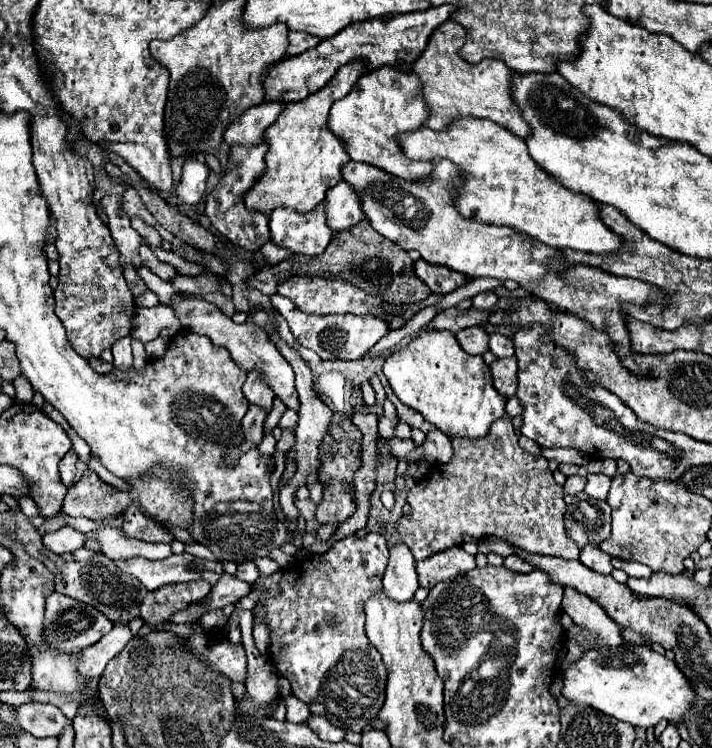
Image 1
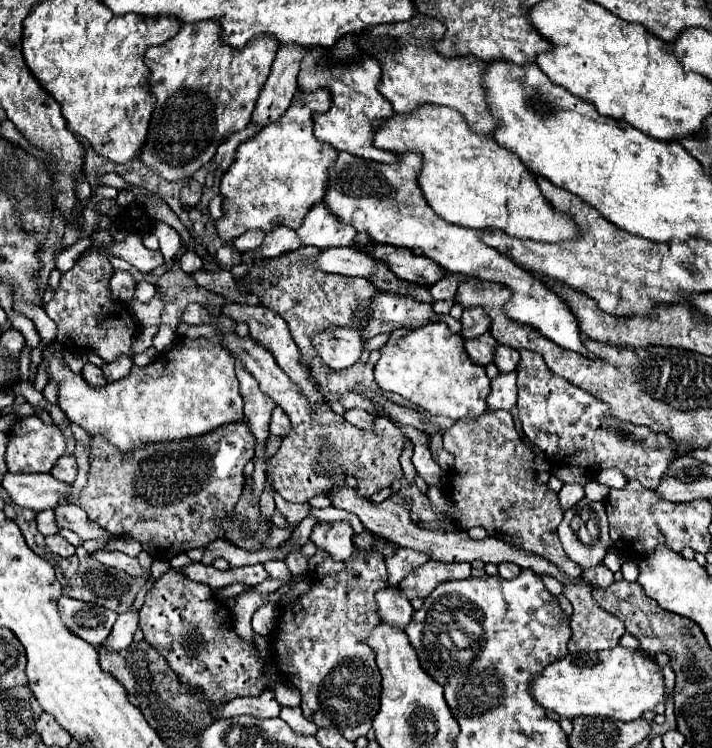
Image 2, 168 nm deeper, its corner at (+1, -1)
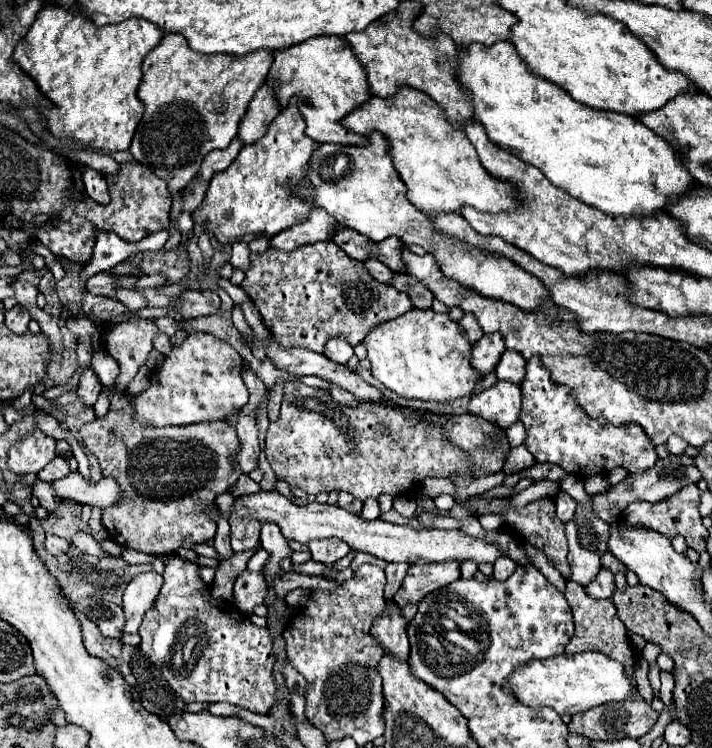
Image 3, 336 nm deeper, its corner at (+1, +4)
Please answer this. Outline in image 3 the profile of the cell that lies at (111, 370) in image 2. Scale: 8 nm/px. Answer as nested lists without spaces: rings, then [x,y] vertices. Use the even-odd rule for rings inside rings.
[[[104,350],[94,352],[94,356],[92,356],[92,368],[94,368],[96,376],[100,378],[100,382],[104,386],[112,386],[114,380],[116,380],[116,376],[118,376],[118,372],[120,372],[118,362],[110,354],[106,354]]]

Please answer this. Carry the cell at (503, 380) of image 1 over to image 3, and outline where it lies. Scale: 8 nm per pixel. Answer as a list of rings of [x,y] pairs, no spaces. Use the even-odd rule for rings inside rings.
[[[500,380],[492,388],[476,394],[468,404],[468,412],[508,428],[518,420],[520,414],[520,386]]]

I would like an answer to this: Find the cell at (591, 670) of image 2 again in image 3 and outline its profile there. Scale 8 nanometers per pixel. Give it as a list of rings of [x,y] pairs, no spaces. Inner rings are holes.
[[[580,652],[572,656],[560,654],[554,658],[530,660],[510,676],[510,690],[514,690],[514,696],[522,704],[534,708],[550,706],[558,714],[574,716],[594,706],[622,702],[636,692],[636,686],[632,684],[630,676],[626,674],[626,668],[618,660],[602,652]]]

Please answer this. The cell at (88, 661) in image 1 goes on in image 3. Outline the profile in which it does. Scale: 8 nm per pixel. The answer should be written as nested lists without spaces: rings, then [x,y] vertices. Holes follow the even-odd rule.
[[[146,572],[138,574],[124,590],[124,616],[126,616],[126,626],[124,634],[136,634],[140,628],[140,622],[144,614],[152,608],[160,588],[162,588],[162,576],[156,572]]]

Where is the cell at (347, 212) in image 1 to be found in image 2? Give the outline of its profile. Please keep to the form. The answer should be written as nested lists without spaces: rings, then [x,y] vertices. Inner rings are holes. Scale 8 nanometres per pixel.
[[[320,201],[310,209],[302,227],[296,229],[296,235],[304,245],[330,249],[330,247],[352,245],[356,231],[350,225],[342,225],[338,219],[334,219],[334,215]]]

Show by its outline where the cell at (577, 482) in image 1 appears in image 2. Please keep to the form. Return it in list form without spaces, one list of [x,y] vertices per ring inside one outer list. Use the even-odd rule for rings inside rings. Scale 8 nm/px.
[[[574,483],[574,485],[564,485],[562,491],[558,493],[560,509],[562,509],[562,511],[568,511],[568,509],[574,507],[582,497],[584,497],[584,487],[580,487],[578,483]]]

